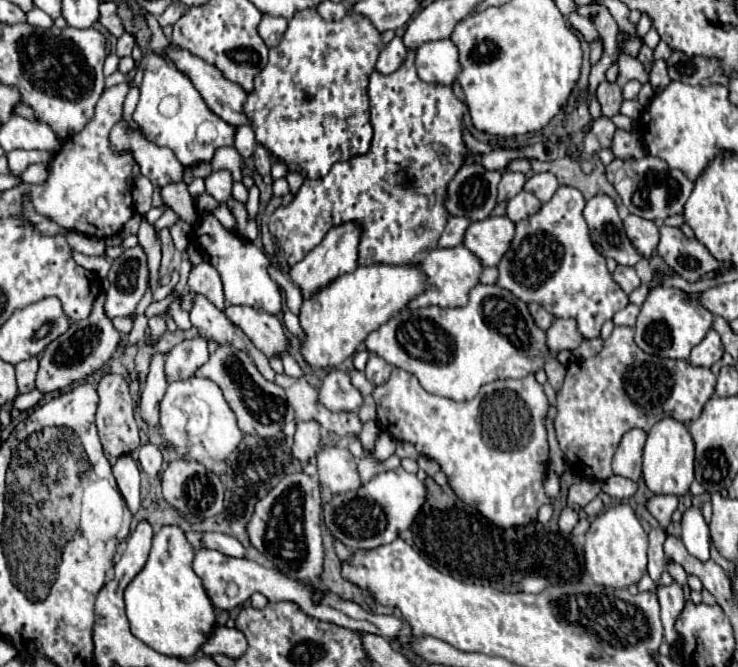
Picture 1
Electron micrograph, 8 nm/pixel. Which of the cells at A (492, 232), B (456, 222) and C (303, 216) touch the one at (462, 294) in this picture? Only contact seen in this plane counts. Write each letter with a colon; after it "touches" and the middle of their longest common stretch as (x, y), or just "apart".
A: touches (474, 254)
B: touches (449, 247)
C: touches (426, 253)

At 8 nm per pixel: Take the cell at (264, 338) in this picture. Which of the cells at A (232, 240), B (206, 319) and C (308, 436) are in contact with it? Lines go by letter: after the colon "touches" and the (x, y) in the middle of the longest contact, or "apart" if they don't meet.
A: touches (254, 309)
B: touches (229, 319)
C: apart

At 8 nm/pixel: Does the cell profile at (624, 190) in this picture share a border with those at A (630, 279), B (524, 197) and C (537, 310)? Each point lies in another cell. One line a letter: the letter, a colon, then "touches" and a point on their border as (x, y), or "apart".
A: apart
B: apart
C: apart

